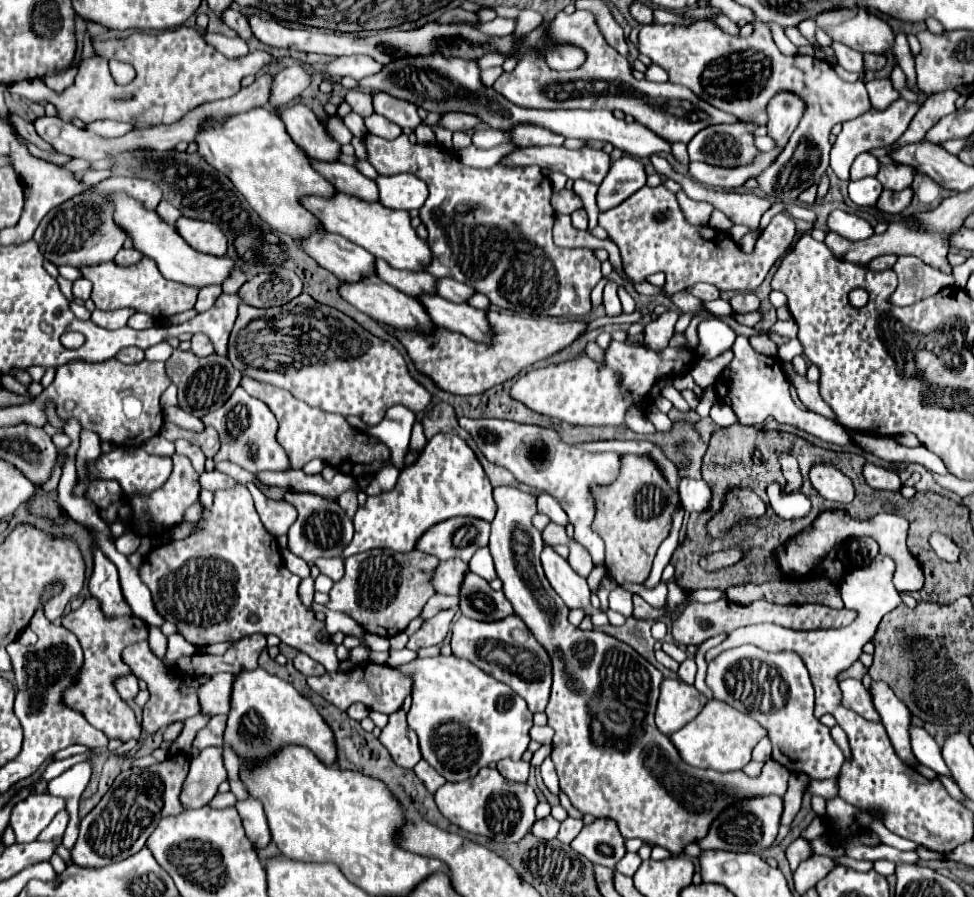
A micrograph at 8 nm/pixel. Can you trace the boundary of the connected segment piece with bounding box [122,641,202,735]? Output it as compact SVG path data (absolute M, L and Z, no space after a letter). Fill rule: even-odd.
M142 641L142 643L136 643L136 645L130 645L124 649L122 653L122 659L130 665L132 673L138 677L138 679L144 679L148 683L148 691L150 691L150 701L144 705L144 721L142 721L142 727L144 727L144 733L154 733L158 731L160 727L166 727L174 721L186 721L188 717L192 715L198 715L200 713L200 701L196 697L196 693L190 693L190 695L184 695L180 693L180 681L176 677L172 677L172 673L166 669L166 665L152 655L150 647L148 647L148 641Z

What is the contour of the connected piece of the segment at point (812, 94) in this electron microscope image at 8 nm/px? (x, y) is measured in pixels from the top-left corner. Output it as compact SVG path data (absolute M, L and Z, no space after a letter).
M698 21L688 27L650 23L644 25L638 35L638 49L668 73L670 83L680 83L716 109L742 119L766 121L766 103L780 89L790 89L802 95L806 101L806 115L778 159L756 179L758 189L766 197L798 199L804 189L820 183L828 169L828 153L832 147L828 139L830 129L840 121L864 115L872 107L862 81L842 81L830 65L816 57L782 55L772 41L770 29L764 25L760 25L750 37L734 37L724 33L712 21Z

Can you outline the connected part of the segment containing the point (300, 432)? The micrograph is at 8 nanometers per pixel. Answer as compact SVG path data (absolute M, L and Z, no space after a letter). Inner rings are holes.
M244 377L240 385L250 395L264 401L270 407L270 411L276 415L276 419L280 423L278 443L284 447L292 469L302 469L310 459L322 457L328 465L336 467L340 473L360 477L362 473L364 475L374 475L380 469L382 459L390 459L390 453L388 453L384 443L380 443L376 437L370 437L362 431L356 431L340 415L326 413L322 409L314 409L314 407L306 405L304 401L292 397L288 391L284 391L280 387L274 387L274 385L254 381L250 377Z

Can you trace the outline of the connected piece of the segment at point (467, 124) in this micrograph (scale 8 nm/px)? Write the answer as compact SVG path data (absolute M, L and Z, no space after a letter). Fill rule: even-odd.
M444 113L438 121L438 127L450 129L450 131L466 131L480 125L478 119L474 119L474 115L466 115L466 113Z

